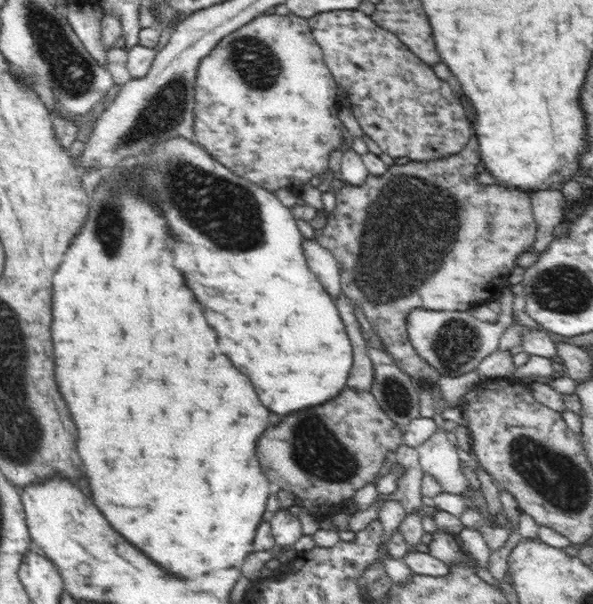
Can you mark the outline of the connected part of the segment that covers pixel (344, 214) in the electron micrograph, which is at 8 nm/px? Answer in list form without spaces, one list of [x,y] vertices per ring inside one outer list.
[[[473,134],[469,142],[456,154],[450,154],[438,161],[429,162],[411,162],[399,161],[392,167],[389,167],[384,175],[368,175],[366,181],[359,186],[345,183],[343,187],[336,194],[336,207],[334,208],[334,215],[330,213],[328,223],[324,226],[324,235],[317,233],[316,240],[322,244],[324,248],[330,250],[332,255],[337,259],[341,275],[341,291],[347,297],[352,298],[355,304],[362,309],[362,312],[372,325],[374,334],[380,337],[386,353],[390,354],[390,358],[396,361],[398,367],[402,368],[410,378],[418,380],[418,383],[424,387],[428,387],[431,381],[434,383],[440,376],[439,371],[436,371],[427,361],[424,361],[418,352],[414,349],[407,334],[406,316],[410,313],[410,309],[416,307],[426,307],[432,311],[464,311],[482,305],[486,299],[494,298],[501,289],[507,284],[507,276],[511,269],[516,266],[516,257],[523,251],[533,251],[535,243],[535,233],[537,232],[536,220],[532,211],[531,195],[524,190],[513,191],[512,188],[506,188],[500,184],[484,185],[482,181],[478,181],[476,176],[480,174],[479,166],[481,165],[480,158],[480,142],[478,136]]]

